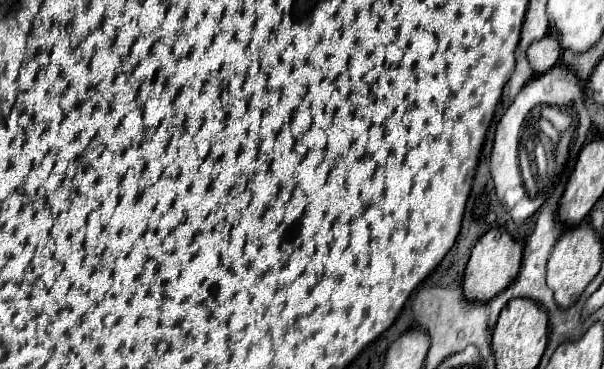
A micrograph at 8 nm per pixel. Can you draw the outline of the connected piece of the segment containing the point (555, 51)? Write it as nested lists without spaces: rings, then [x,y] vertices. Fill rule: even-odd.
[[[548,34],[548,36],[544,36],[544,40],[538,40],[536,44],[532,44],[532,48],[528,48],[528,52],[526,52],[530,68],[534,70],[536,76],[554,68],[560,60],[560,54],[562,54],[560,42],[552,34]]]

